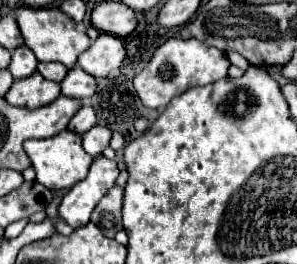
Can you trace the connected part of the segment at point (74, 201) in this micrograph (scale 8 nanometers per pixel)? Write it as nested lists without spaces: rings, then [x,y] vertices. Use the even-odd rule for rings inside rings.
[[[104,154],[96,156],[90,172],[84,180],[70,188],[70,192],[60,202],[60,216],[72,226],[80,228],[90,222],[90,214],[106,194],[108,188],[114,186],[120,170],[116,160],[108,160]]]

